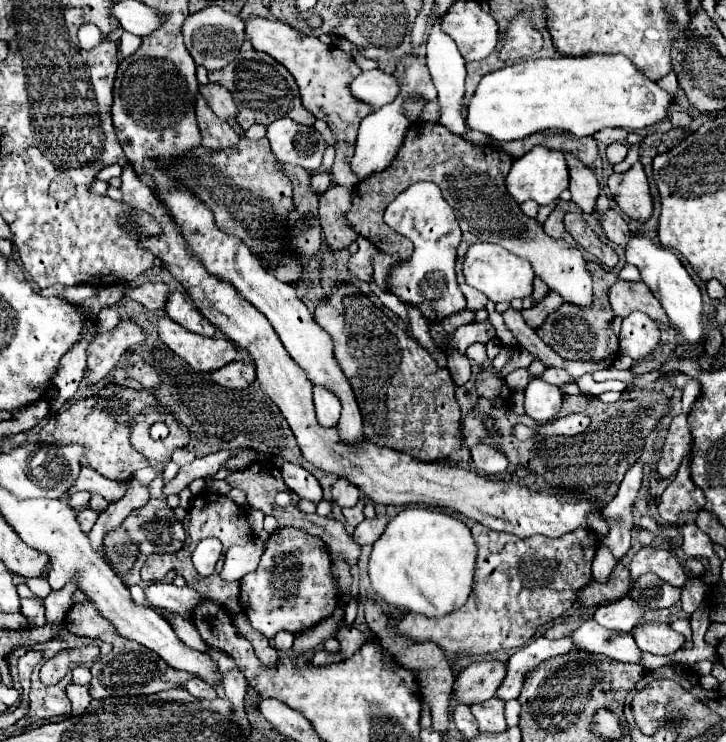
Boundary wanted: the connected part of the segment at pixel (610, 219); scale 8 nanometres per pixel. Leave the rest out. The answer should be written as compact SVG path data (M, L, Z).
M610 209L604 217L598 217L598 221L602 223L602 229L606 233L606 237L618 245L628 245L628 239L634 237L634 233L628 229L628 223L614 211Z

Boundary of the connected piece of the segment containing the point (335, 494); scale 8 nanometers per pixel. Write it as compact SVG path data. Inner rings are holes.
M338 479L332 485L332 503L338 505L340 509L354 507L358 503L358 495L360 495L360 491L356 487L352 487L352 483L348 483L346 479Z

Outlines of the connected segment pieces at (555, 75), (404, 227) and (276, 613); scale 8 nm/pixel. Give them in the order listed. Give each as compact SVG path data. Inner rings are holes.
M588 55L588 57L554 57L554 59L532 59L486 73L476 93L468 103L468 127L486 133L498 143L524 139L532 133L556 129L568 131L576 137L594 135L604 127L622 127L638 131L654 125L666 117L672 97L662 91L654 81L644 77L624 55Z
M422 181L402 191L384 213L384 221L396 231L406 233L414 243L414 253L408 261L402 261L388 277L388 289L400 297L400 301L416 305L430 323L440 323L444 317L466 309L466 299L456 283L456 251L462 241L462 231L452 205L444 199L440 187Z
M282 527L282 529L274 531L270 535L270 539L266 541L266 551L260 559L258 569L248 573L240 581L238 601L240 601L242 611L248 615L252 629L260 631L268 641L272 641L276 637L276 633L280 633L280 631L290 631L294 635L300 635L300 633L308 631L310 627L314 627L316 623L330 617L338 605L338 591L332 583L330 563L332 563L330 553L320 537L308 535L296 527Z

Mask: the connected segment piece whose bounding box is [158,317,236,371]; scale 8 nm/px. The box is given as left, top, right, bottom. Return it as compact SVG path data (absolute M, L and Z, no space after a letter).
M170 317L158 321L160 339L196 371L214 371L236 359L236 347L224 337L196 335Z

